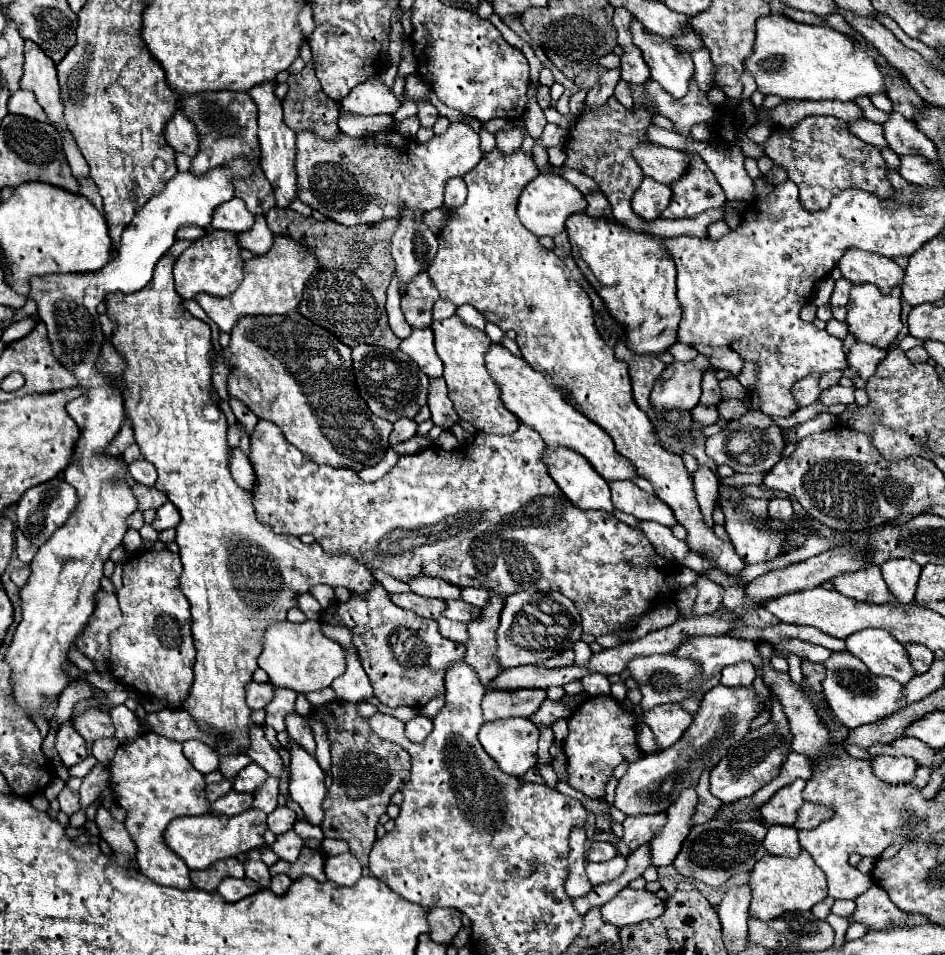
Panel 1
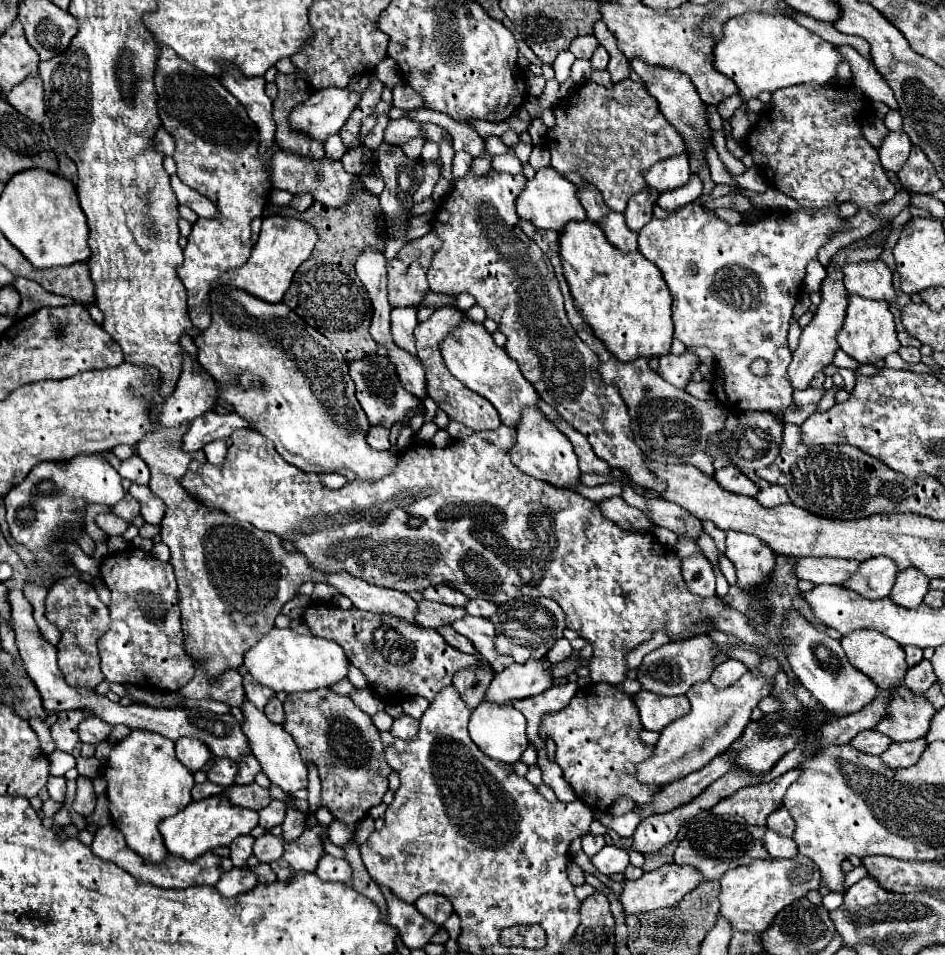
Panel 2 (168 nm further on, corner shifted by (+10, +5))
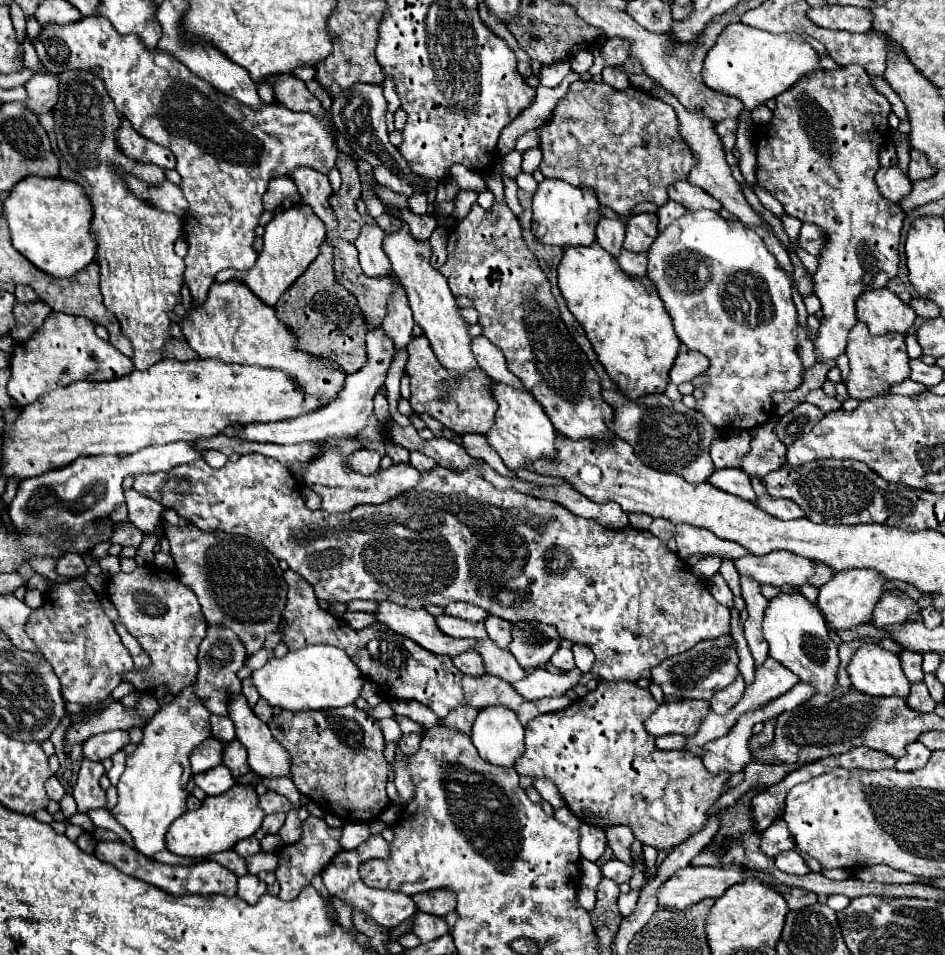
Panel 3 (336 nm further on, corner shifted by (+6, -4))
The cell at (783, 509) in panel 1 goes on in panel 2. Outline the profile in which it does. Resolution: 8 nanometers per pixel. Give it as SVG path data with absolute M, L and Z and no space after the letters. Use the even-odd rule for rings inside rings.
M769 485L765 489L761 489L755 497L763 507L777 507L777 505L785 505L789 501L787 491L781 485Z

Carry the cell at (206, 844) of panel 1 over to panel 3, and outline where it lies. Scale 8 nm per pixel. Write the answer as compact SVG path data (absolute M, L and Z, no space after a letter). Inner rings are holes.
M235 784L231 790L219 796L207 796L197 810L185 812L177 818L167 832L167 850L177 856L201 858L217 852L231 850L239 840L253 836L263 822L265 814L259 808L257 792L251 784Z

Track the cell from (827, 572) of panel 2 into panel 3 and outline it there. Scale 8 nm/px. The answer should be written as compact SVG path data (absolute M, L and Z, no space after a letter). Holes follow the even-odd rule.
M771 552L767 556L743 556L735 560L737 572L747 572L747 576L753 576L761 584L771 586L791 586L801 588L803 584L809 584L809 580L817 572L817 564L813 560L789 554L789 552Z

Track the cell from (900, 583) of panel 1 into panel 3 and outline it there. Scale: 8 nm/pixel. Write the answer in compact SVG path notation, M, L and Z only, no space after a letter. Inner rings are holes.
M863 568L863 570L843 570L833 574L833 578L829 582L825 582L819 588L819 598L817 598L817 606L823 610L829 626L833 630L843 628L843 630L851 630L859 624L863 624L863 620L869 620L879 598L883 596L883 586L885 586L887 578L883 578L877 570L873 568Z

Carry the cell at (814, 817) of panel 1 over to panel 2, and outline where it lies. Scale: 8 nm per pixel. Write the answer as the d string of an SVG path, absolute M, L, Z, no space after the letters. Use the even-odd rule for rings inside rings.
M779 807L777 811L773 811L767 817L767 827L773 829L775 833L781 833L783 837L791 837L795 831L795 823L793 823L793 819L785 807Z

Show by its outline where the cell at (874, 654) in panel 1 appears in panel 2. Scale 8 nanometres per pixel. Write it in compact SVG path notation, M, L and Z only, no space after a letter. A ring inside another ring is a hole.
M859 629L841 639L841 645L845 649L847 659L855 669L859 669L863 675L867 675L879 689L891 689L893 685L899 685L907 673L907 663L905 663L905 653L903 649L889 637L881 635L879 631L871 629Z

